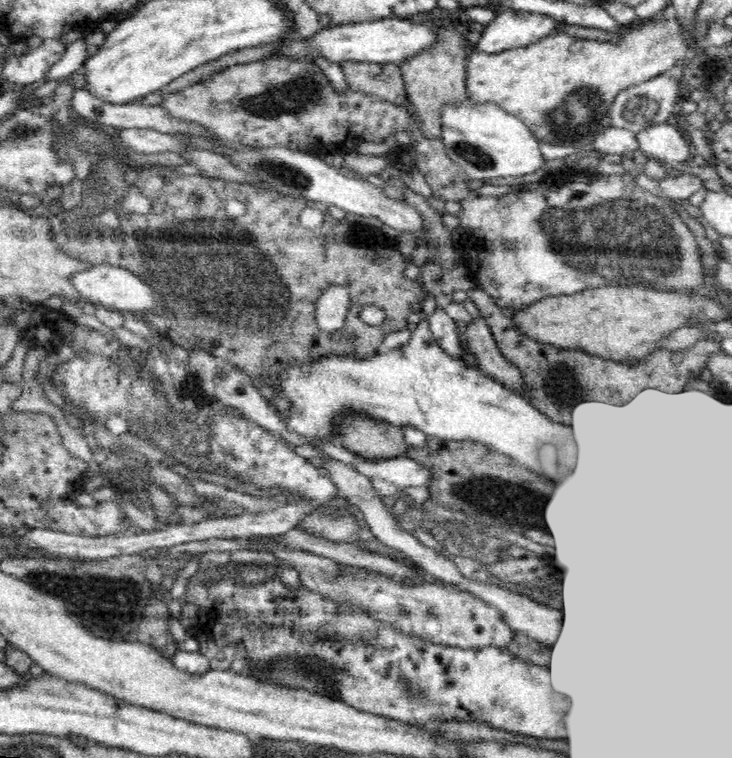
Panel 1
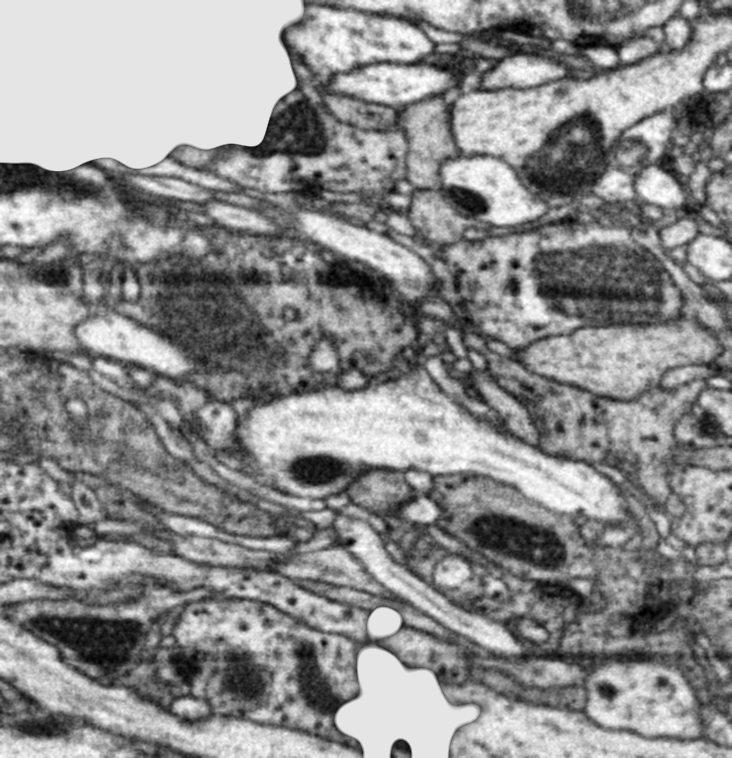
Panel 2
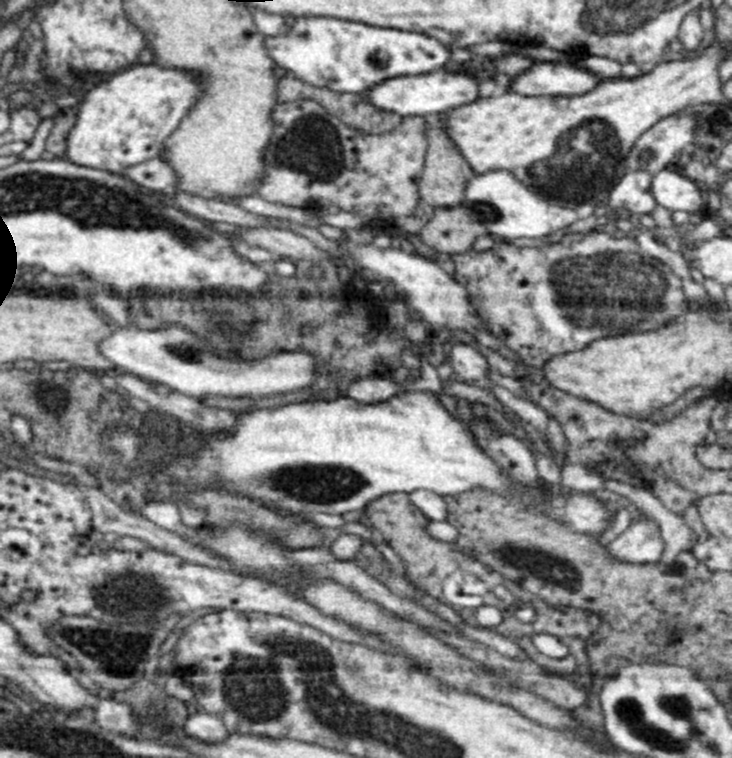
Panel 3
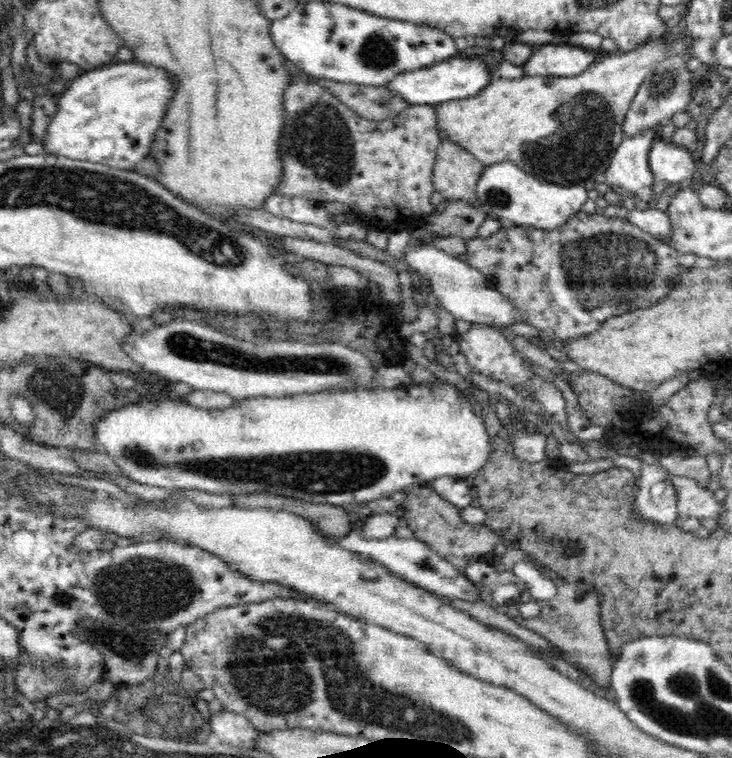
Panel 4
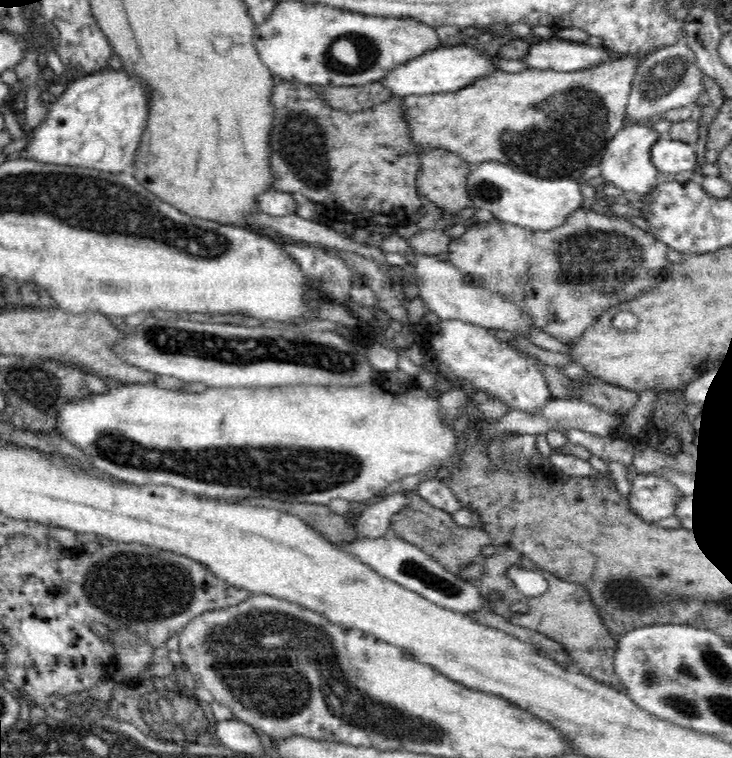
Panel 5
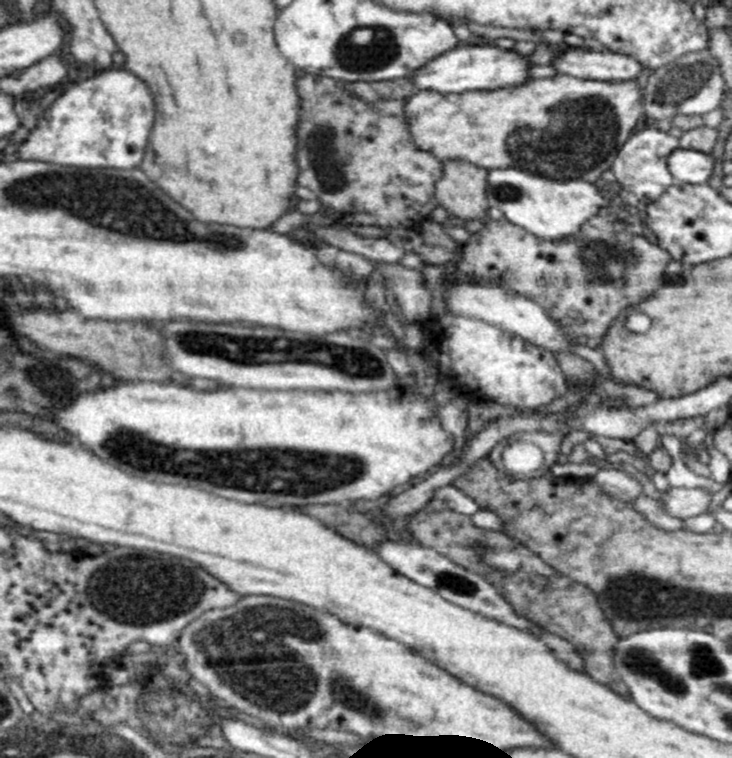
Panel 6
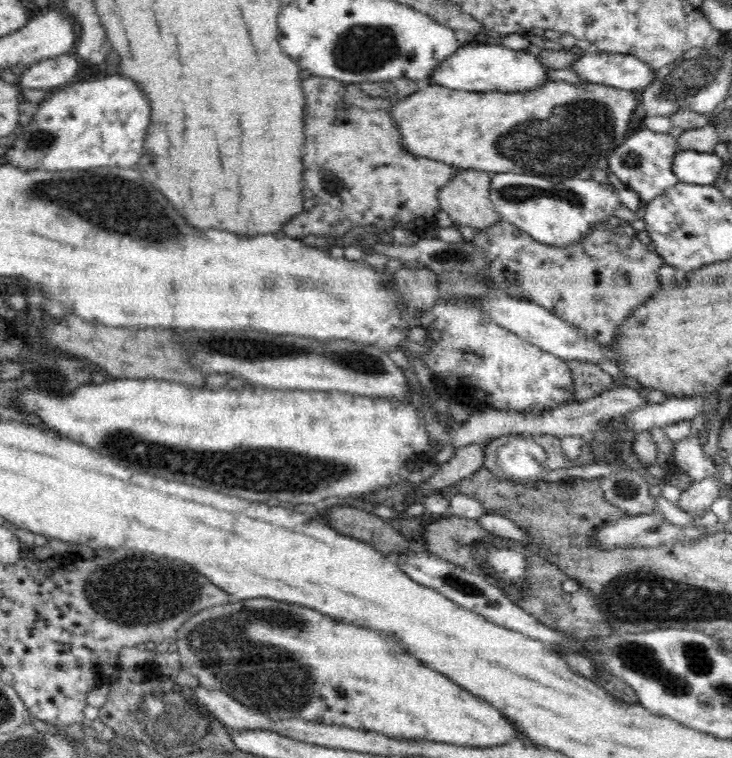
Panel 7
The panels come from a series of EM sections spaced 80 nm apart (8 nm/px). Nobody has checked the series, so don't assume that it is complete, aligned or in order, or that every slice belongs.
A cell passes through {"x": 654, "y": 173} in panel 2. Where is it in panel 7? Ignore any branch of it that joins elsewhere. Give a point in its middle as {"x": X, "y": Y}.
{"x": 690, "y": 167}

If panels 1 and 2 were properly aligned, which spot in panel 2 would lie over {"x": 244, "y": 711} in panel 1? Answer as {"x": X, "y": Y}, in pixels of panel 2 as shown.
{"x": 239, "y": 753}

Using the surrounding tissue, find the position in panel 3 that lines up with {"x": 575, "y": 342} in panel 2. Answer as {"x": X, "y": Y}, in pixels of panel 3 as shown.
{"x": 588, "y": 355}

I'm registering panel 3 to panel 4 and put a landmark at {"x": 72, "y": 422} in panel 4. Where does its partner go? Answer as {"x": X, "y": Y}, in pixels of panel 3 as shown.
{"x": 63, "y": 426}

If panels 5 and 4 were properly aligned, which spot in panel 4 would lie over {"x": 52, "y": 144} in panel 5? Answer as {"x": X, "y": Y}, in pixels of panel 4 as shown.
{"x": 56, "y": 140}

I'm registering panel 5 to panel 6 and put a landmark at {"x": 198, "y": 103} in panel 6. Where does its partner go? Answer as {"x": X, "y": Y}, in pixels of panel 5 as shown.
{"x": 184, "y": 108}

